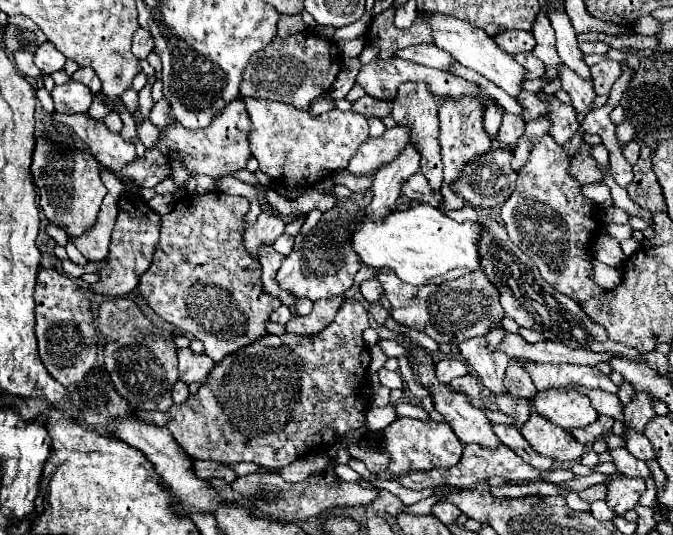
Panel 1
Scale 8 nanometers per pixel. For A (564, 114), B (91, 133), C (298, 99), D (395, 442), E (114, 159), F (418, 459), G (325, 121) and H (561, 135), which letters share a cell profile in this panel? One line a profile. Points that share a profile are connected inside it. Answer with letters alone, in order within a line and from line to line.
A H
B E
C
D F
G

